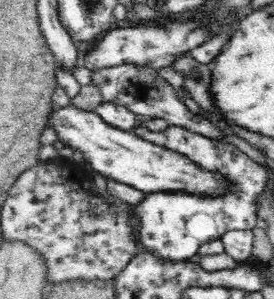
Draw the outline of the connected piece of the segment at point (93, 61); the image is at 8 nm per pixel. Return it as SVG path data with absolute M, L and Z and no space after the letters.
M191 18L187 23L173 21L168 25L156 23L153 26L143 24L138 27L113 29L91 45L91 50L84 55L84 64L93 74L122 64L159 69L171 66L180 53L190 53L193 48L200 46L210 38L210 34L206 33L202 27L198 27L198 23Z

